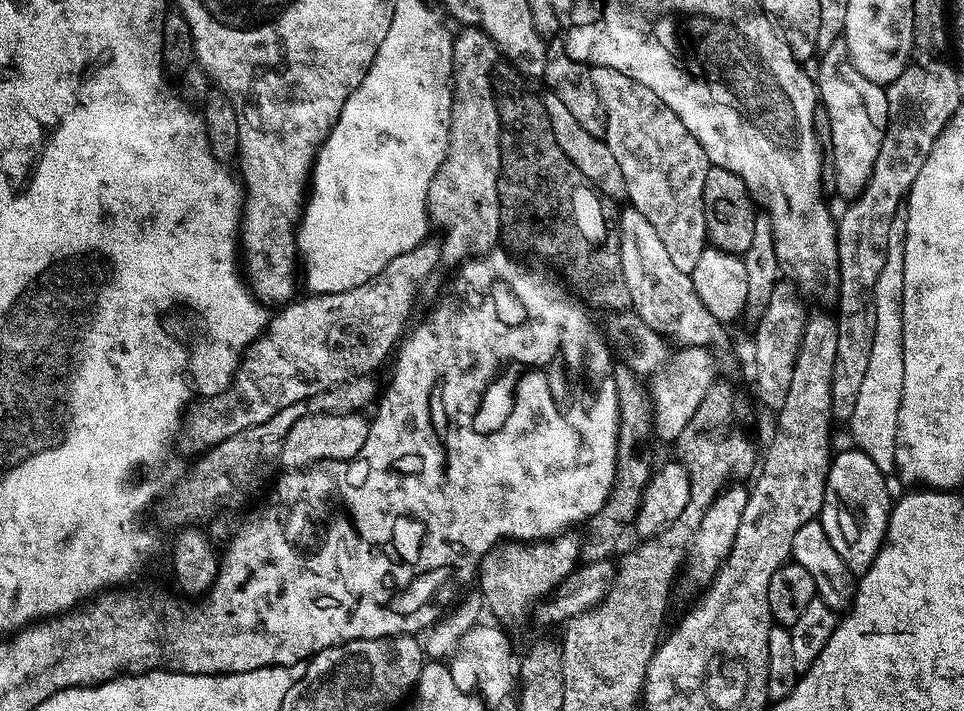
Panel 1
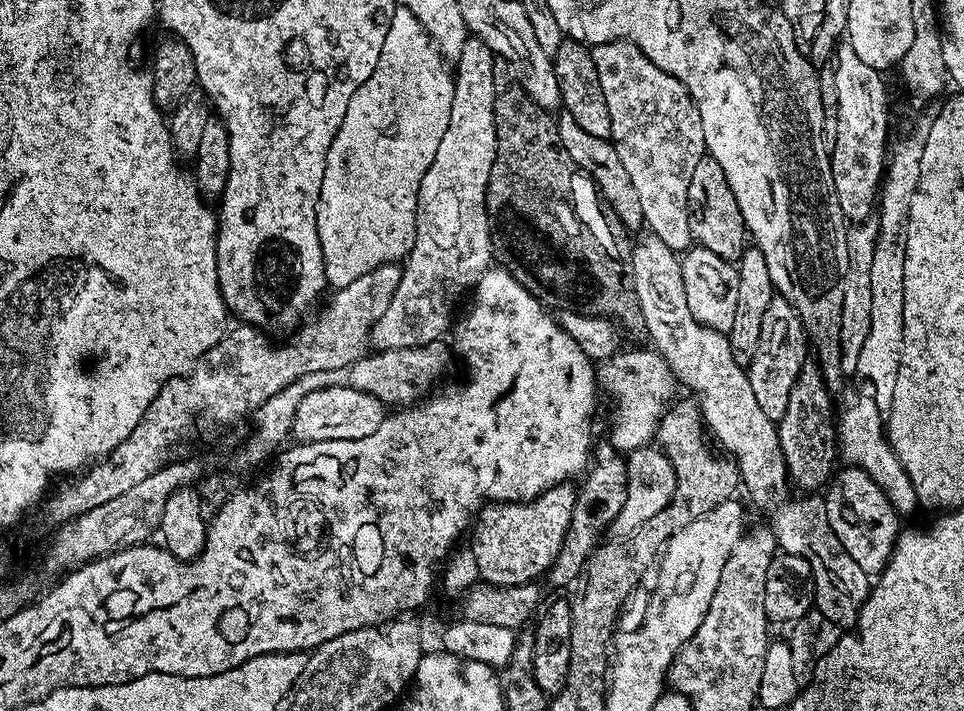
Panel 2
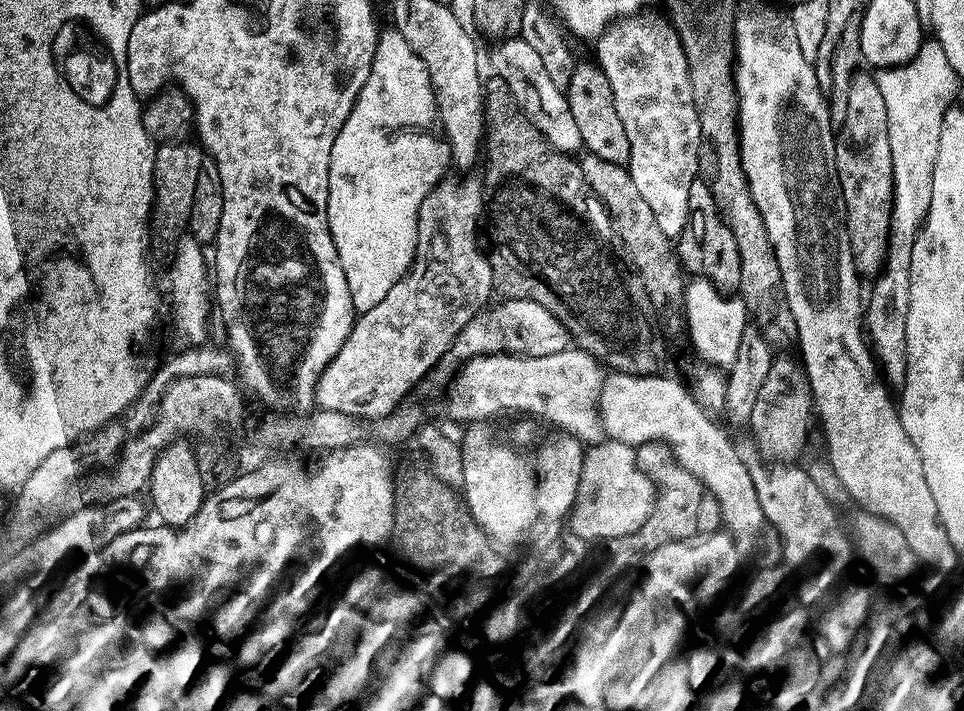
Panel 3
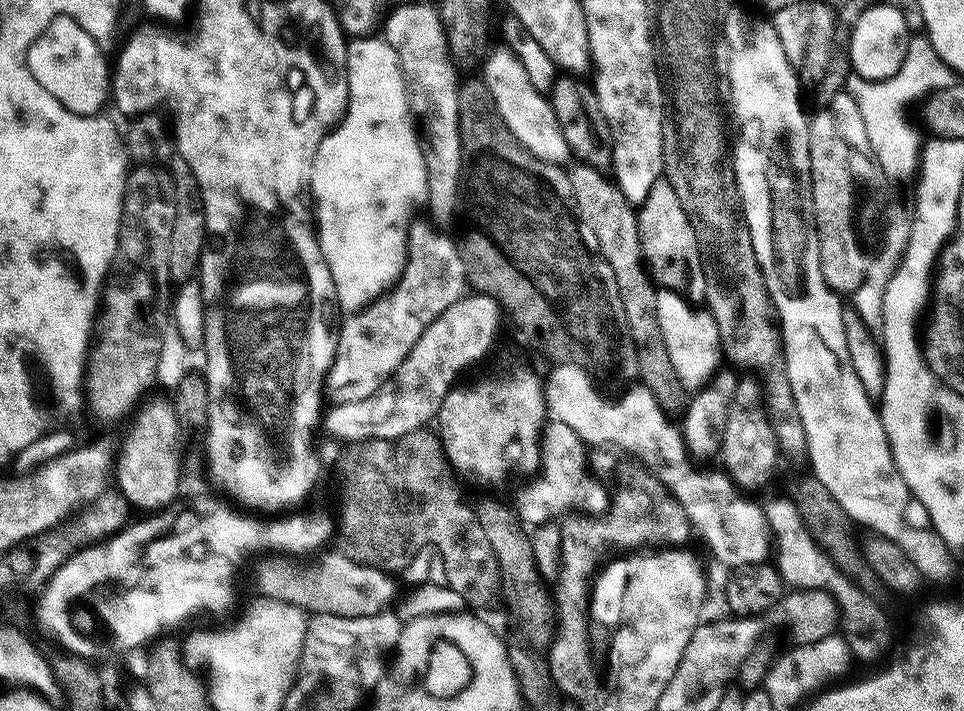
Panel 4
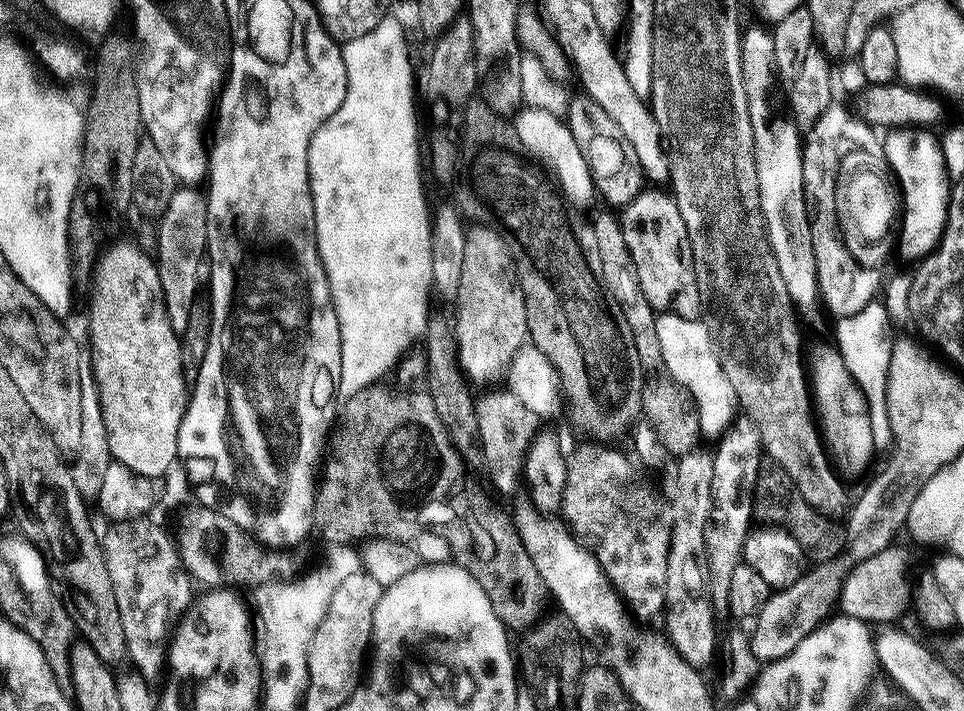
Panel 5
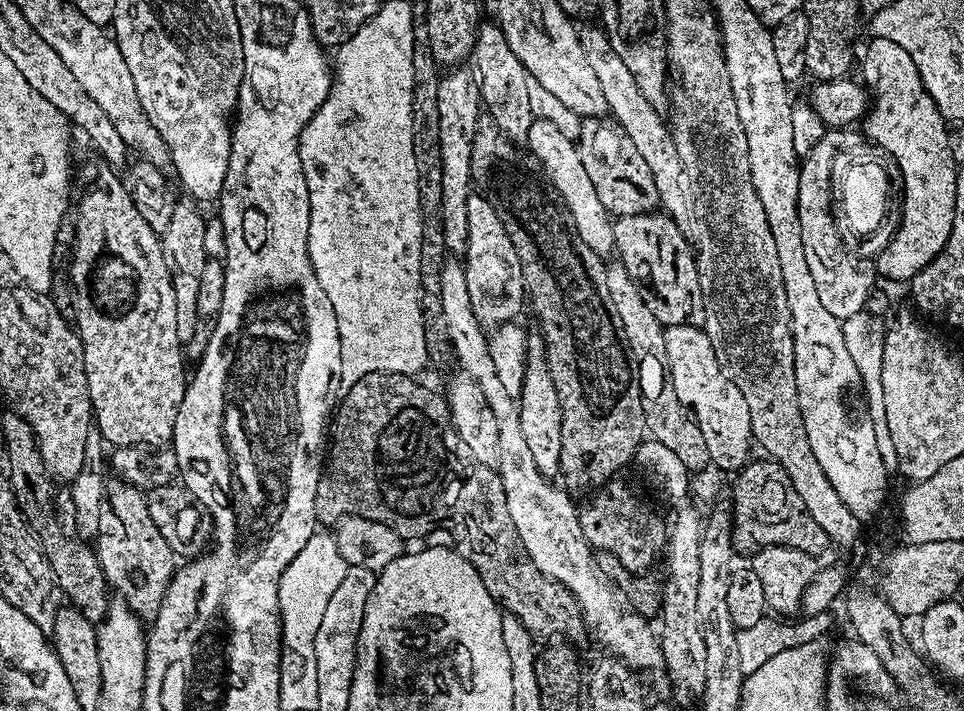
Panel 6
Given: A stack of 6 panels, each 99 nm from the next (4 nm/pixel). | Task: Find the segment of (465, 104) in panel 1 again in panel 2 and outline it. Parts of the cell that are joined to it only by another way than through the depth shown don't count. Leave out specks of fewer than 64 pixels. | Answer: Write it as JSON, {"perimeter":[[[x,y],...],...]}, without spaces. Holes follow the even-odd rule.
{"perimeter":[[[469,38],[462,48],[462,54],[455,63],[454,83],[452,85],[452,105],[450,122],[442,134],[438,154],[434,162],[421,175],[418,202],[414,205],[413,241],[406,259],[398,290],[394,298],[375,323],[369,343],[375,351],[390,349],[411,349],[428,344],[443,337],[442,332],[454,324],[452,311],[463,292],[468,293],[480,281],[482,274],[493,267],[492,224],[488,210],[488,183],[490,170],[496,161],[496,61],[493,52],[482,41]]]}

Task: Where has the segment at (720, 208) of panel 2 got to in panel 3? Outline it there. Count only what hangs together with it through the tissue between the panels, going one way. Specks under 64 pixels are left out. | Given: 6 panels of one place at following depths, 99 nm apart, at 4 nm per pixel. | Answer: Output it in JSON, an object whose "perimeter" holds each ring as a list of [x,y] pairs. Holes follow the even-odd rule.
{"perimeter":[[[700,182],[700,185],[698,184],[691,189],[688,202],[690,213],[688,228],[690,231],[687,233],[688,241],[684,244],[684,256],[682,252],[683,267],[689,273],[706,277],[722,290],[735,289],[740,282],[738,244],[734,242],[734,234],[730,230],[730,226],[716,208],[712,191],[708,189],[707,183]]]}

